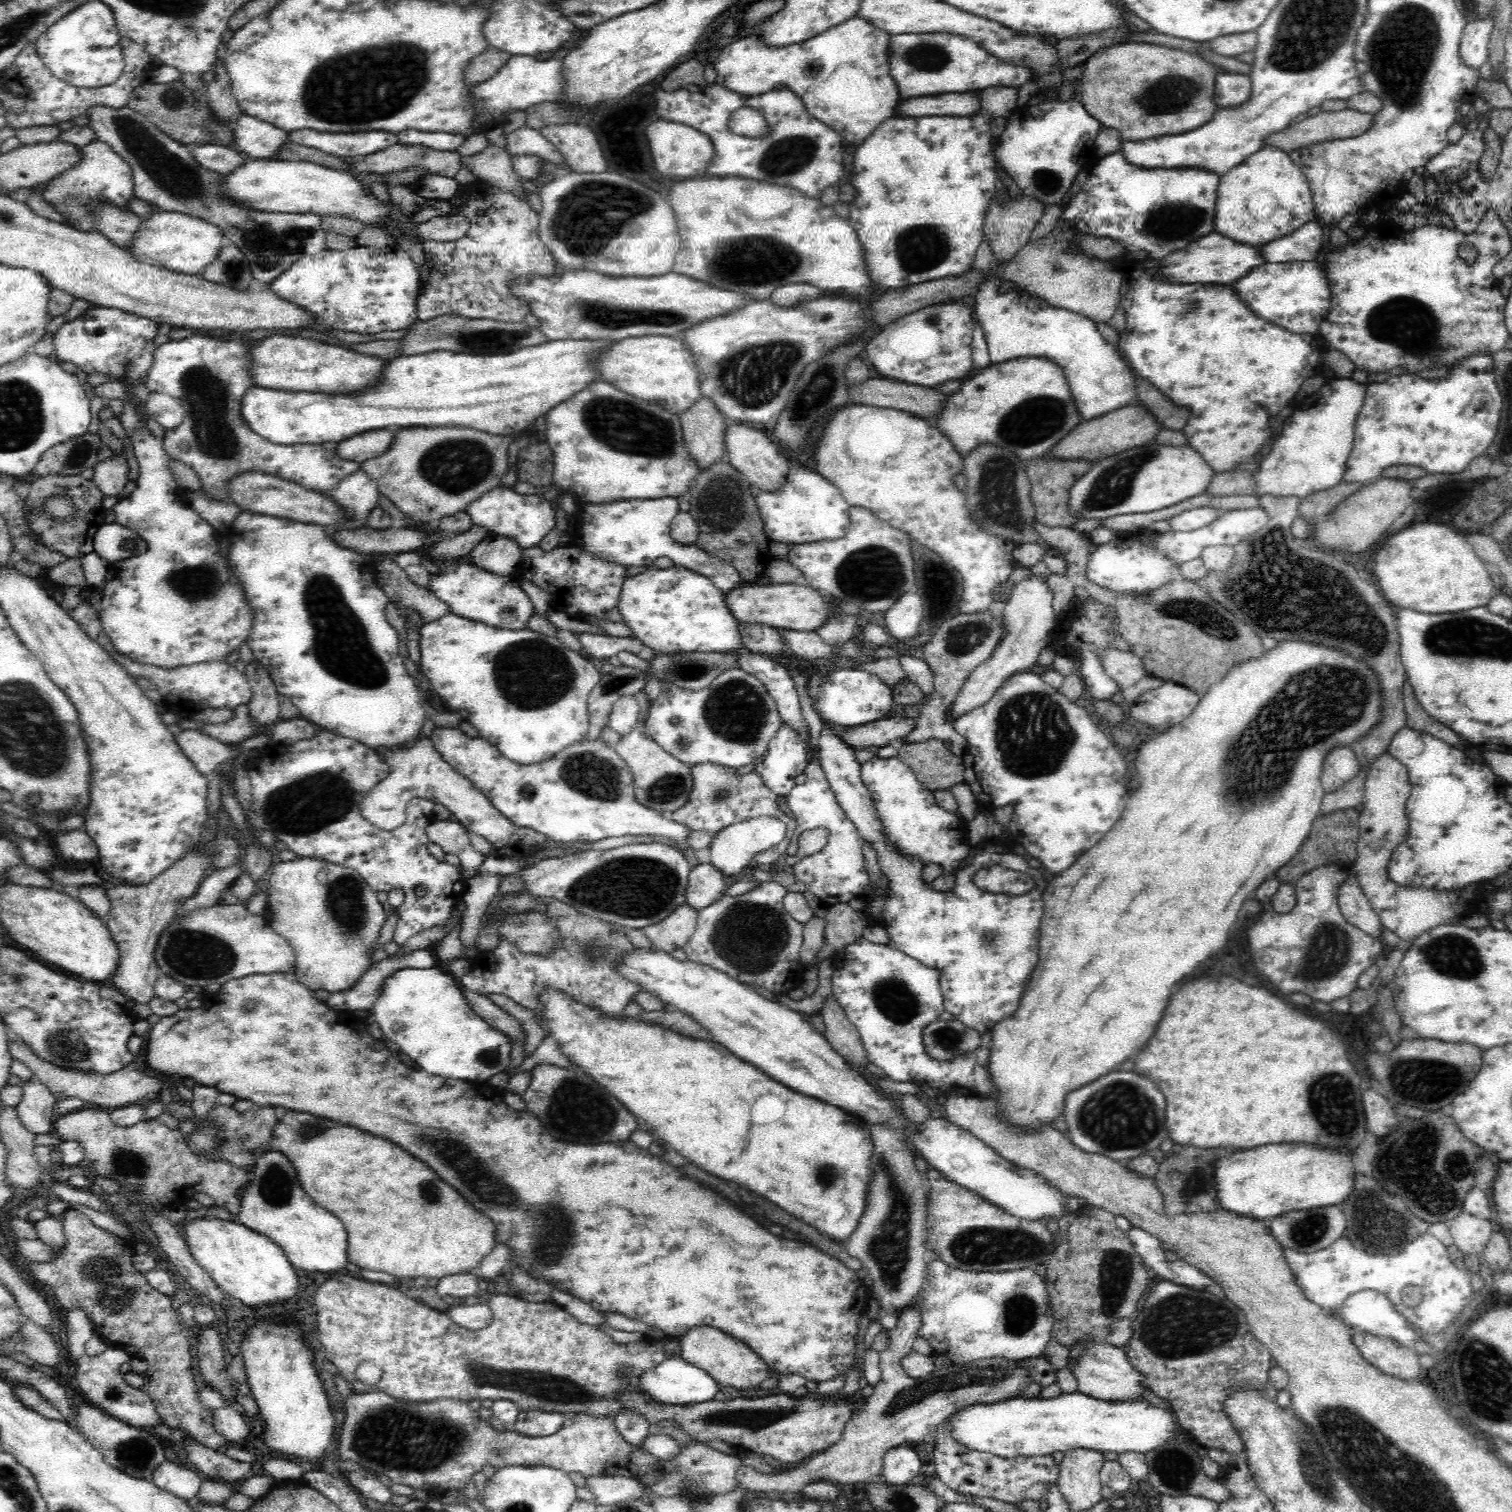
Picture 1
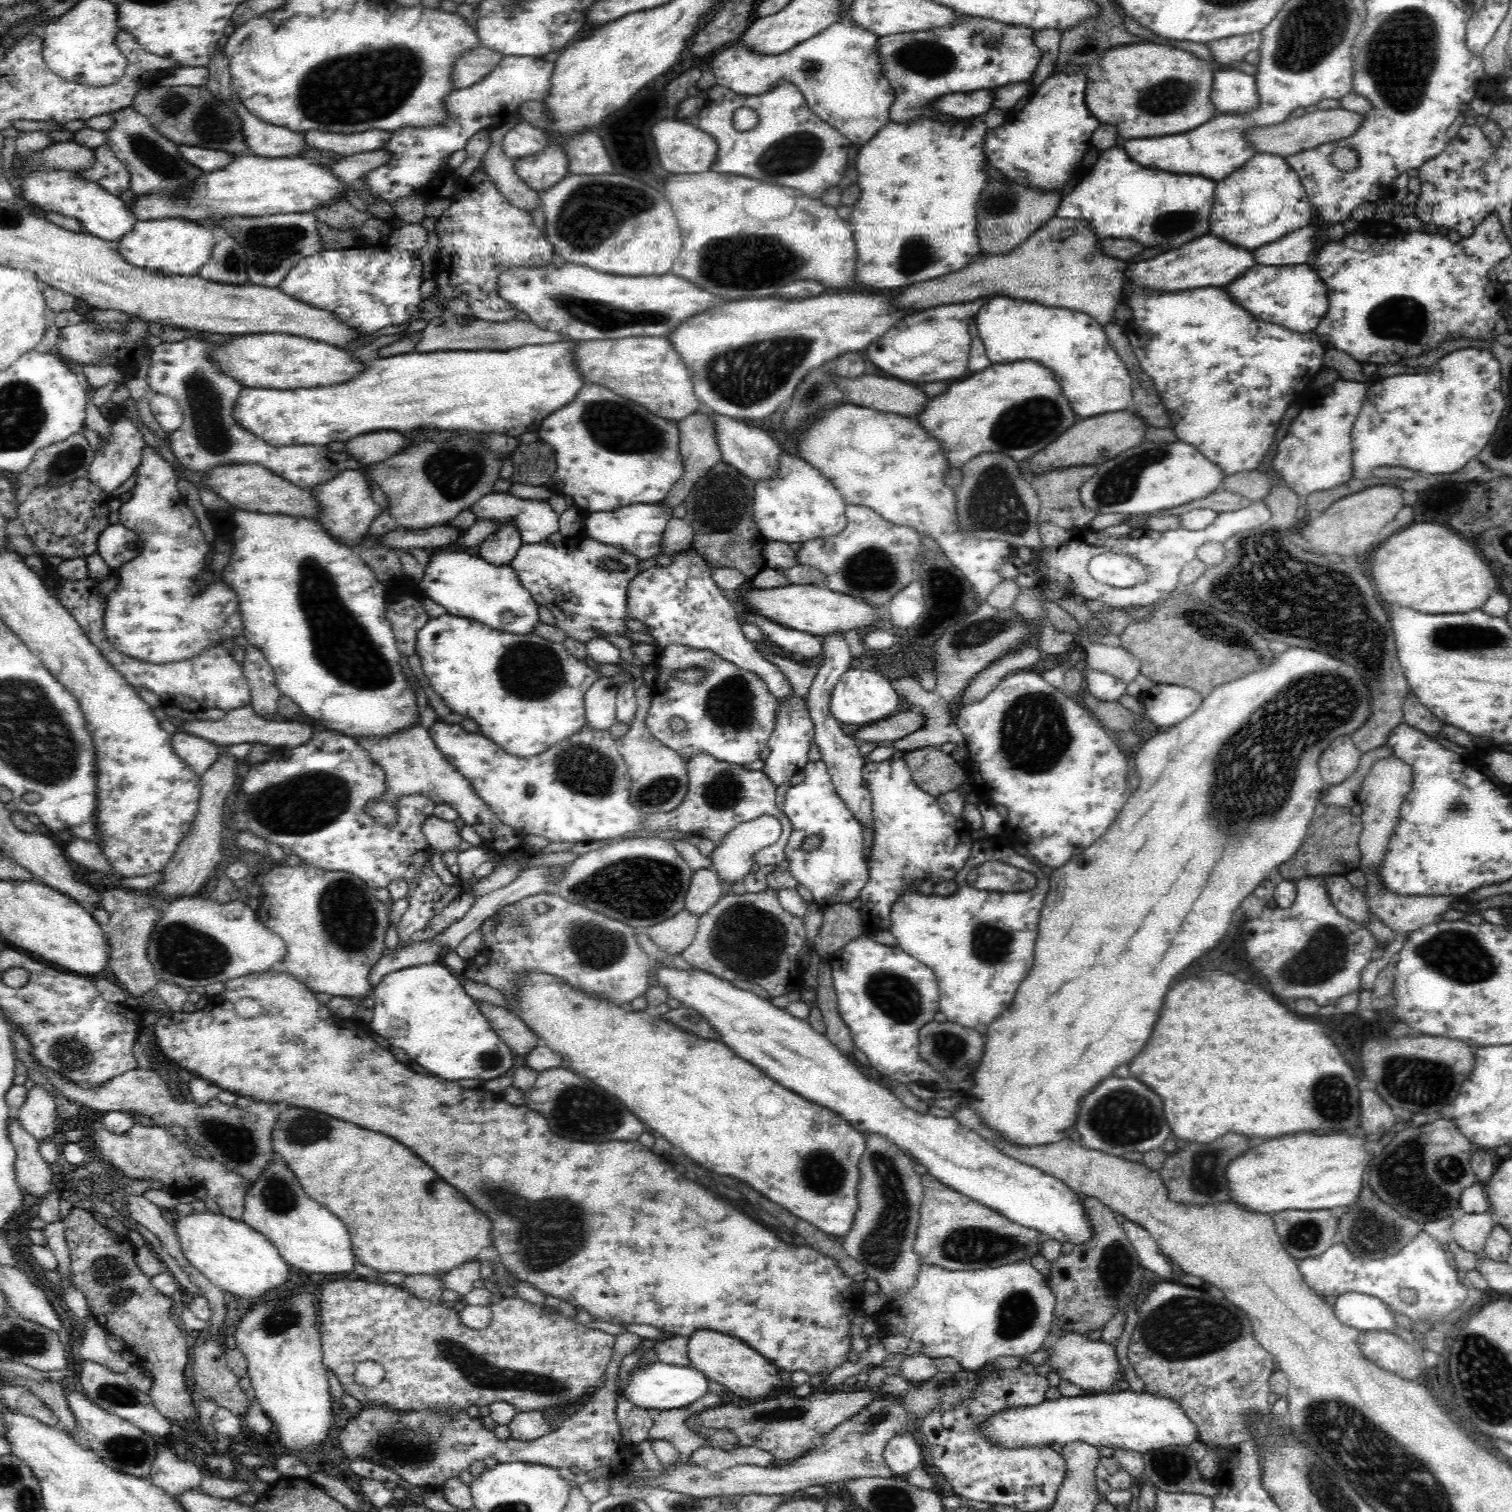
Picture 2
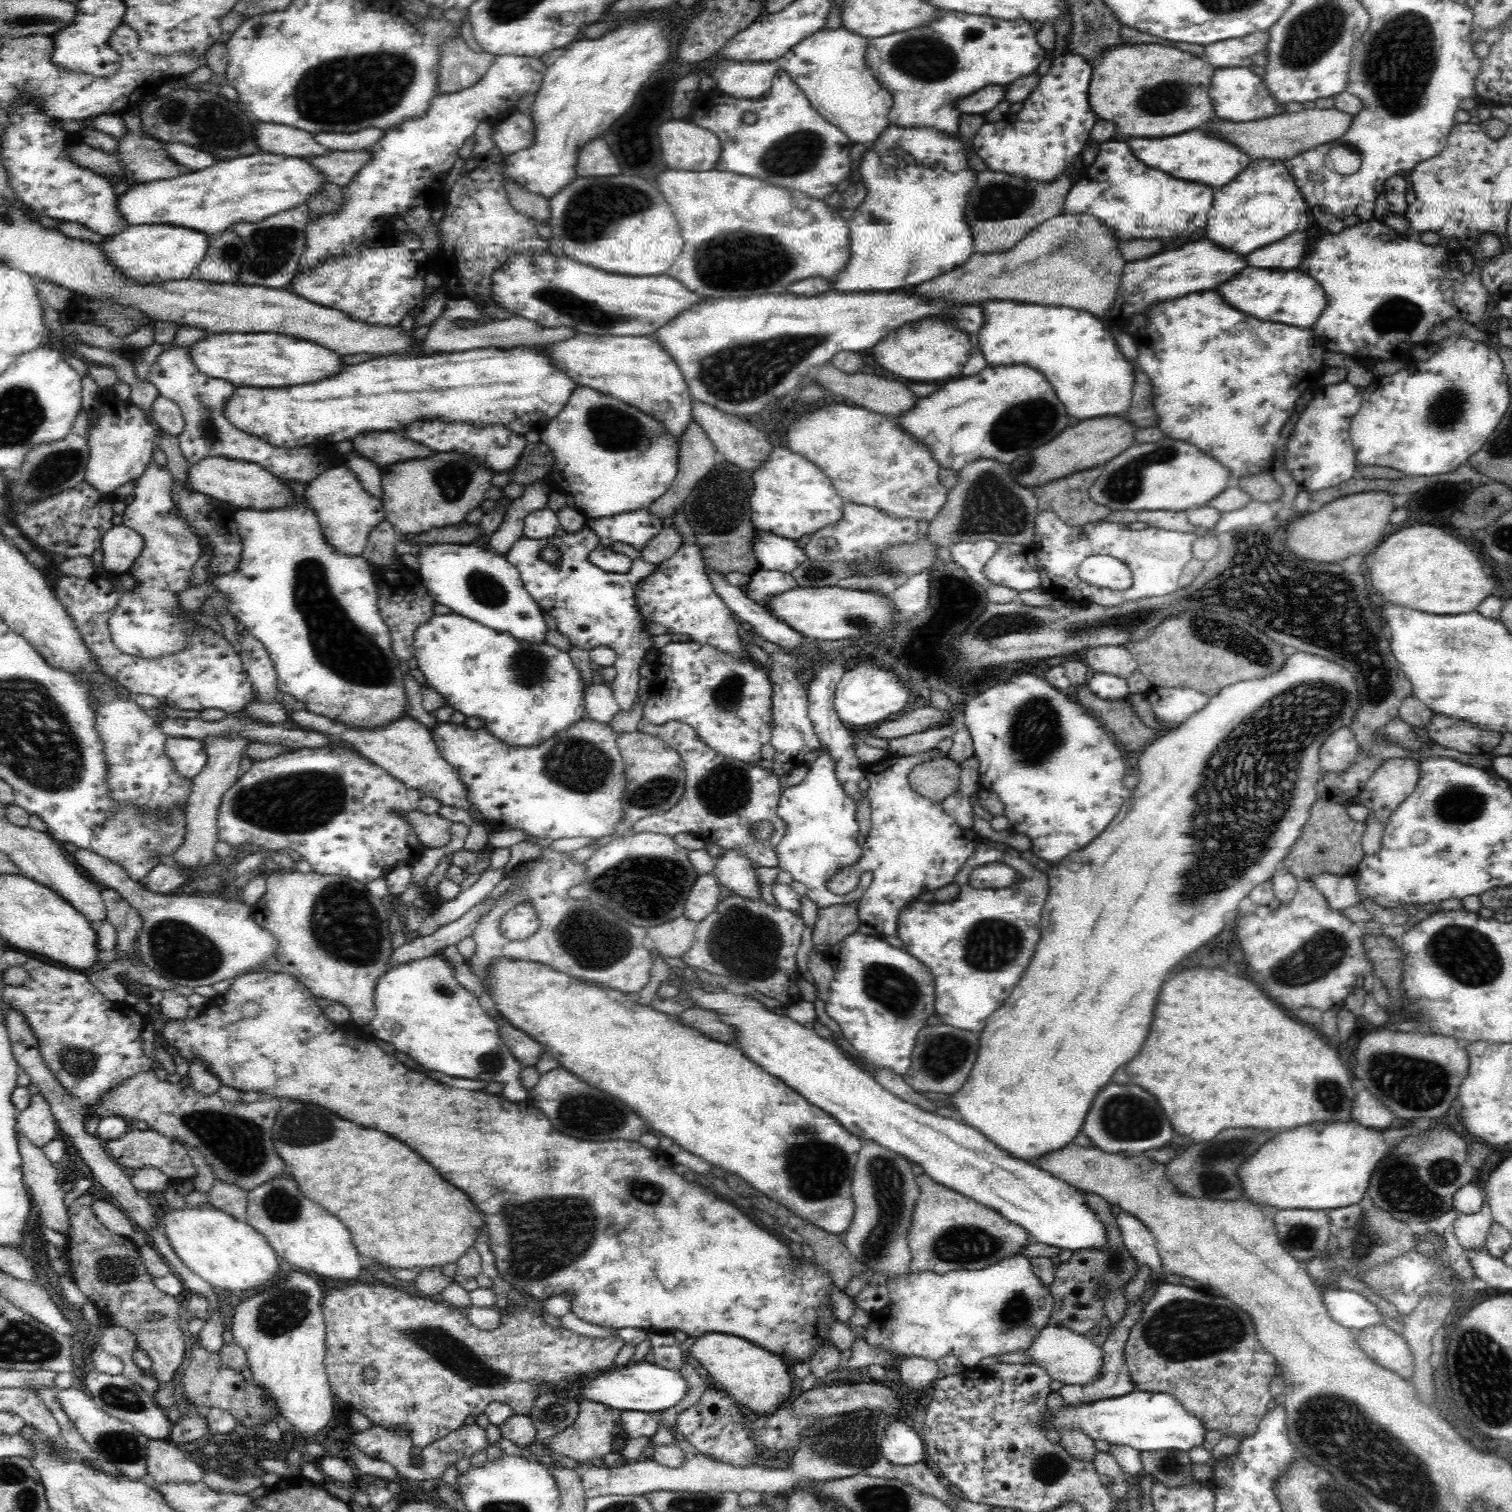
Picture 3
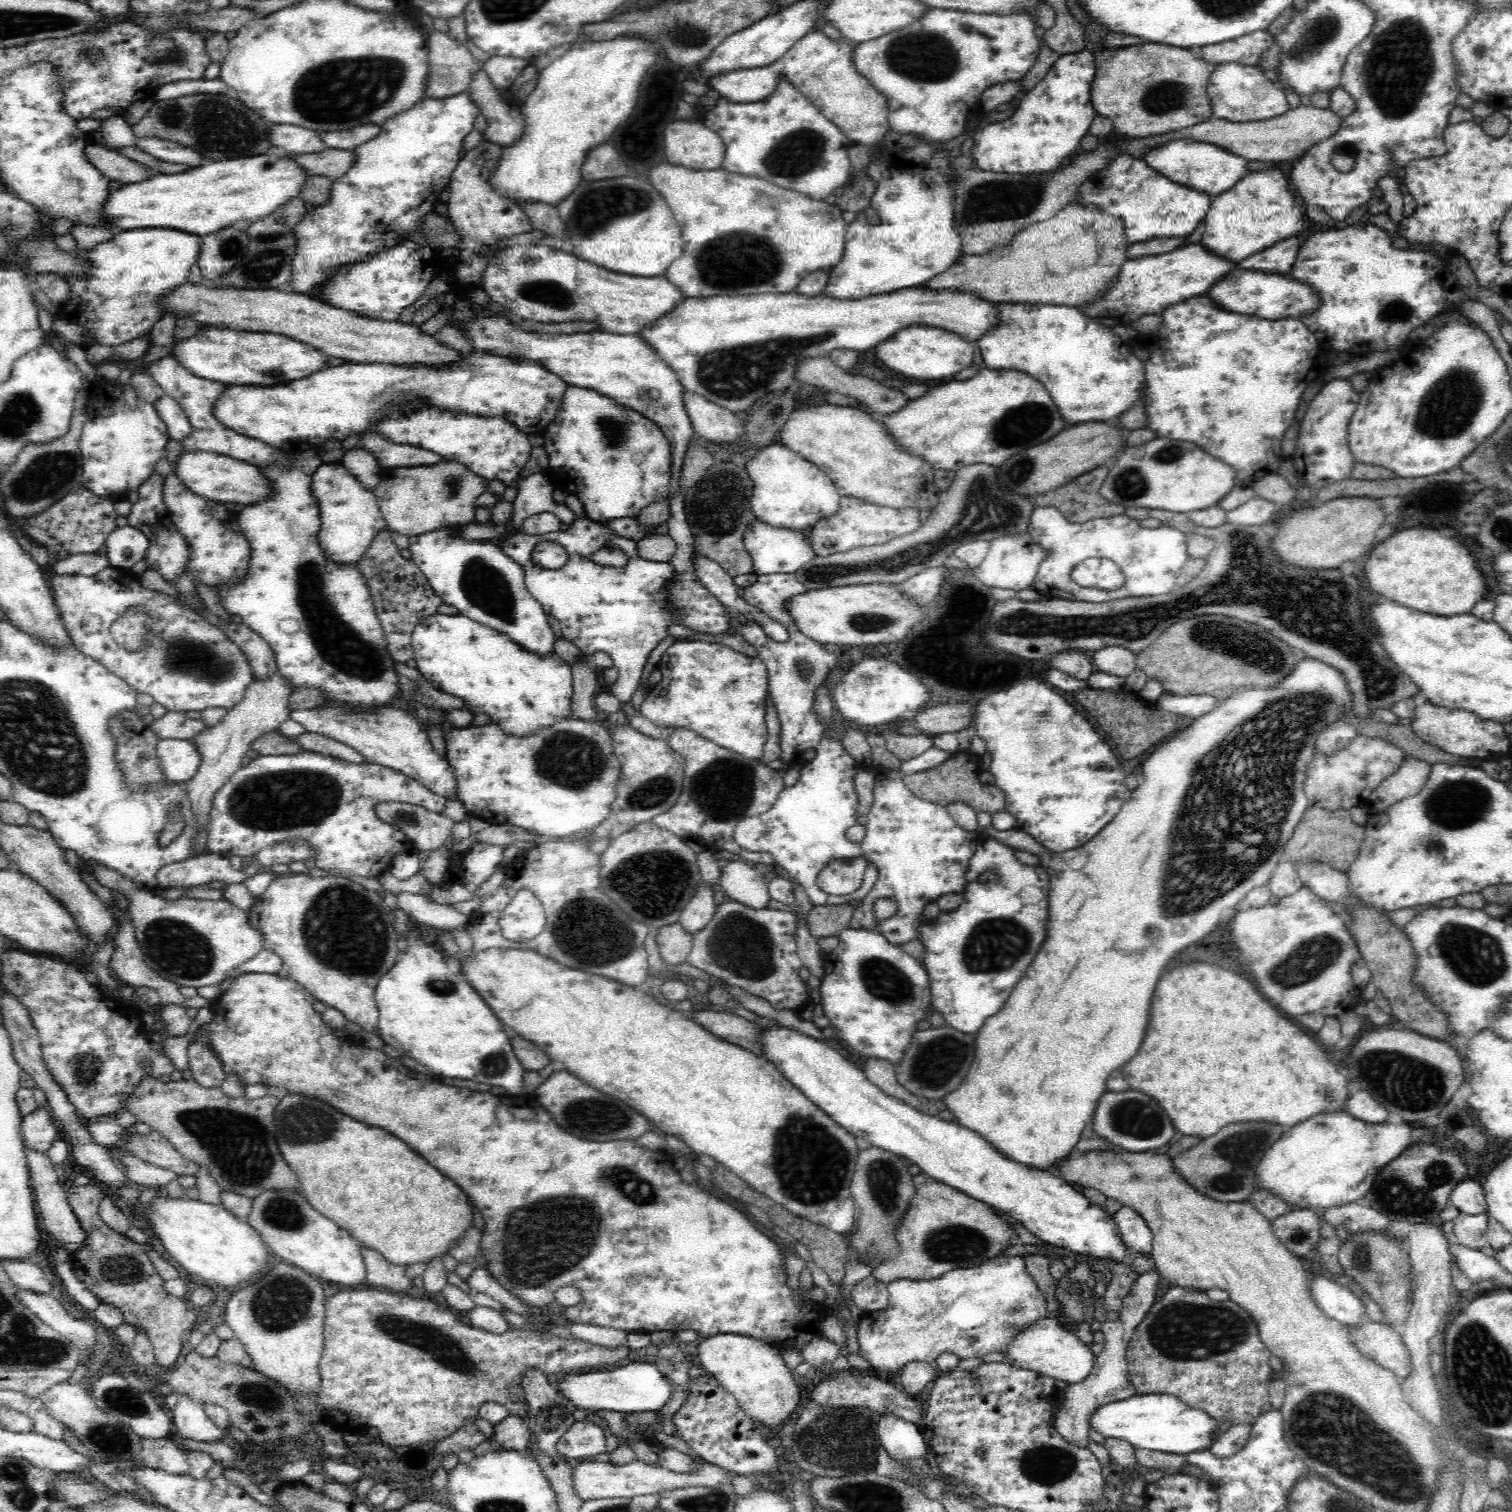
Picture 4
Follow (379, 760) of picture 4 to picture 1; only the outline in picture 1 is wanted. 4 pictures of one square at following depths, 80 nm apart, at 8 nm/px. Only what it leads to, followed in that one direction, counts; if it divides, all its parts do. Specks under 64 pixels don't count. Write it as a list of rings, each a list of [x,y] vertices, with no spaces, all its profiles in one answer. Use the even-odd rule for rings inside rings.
[[[422,734],[412,745],[397,746],[396,749],[378,748],[377,753],[381,755],[381,758],[389,766],[389,775],[368,791],[368,794],[363,796],[359,807],[364,820],[376,825],[379,829],[391,831],[392,829],[398,828],[401,824],[404,824],[405,808],[408,806],[409,800],[420,797],[431,800],[433,803],[443,804],[452,815],[456,816],[456,820],[467,828],[470,834],[478,835],[490,843],[492,855],[496,857],[516,857],[522,859],[522,866],[520,866],[520,871],[522,872],[524,872],[525,869],[532,868],[533,865],[539,863],[540,860],[551,857],[548,856],[550,852],[558,852],[559,850],[564,853],[564,855],[580,852],[575,846],[568,847],[564,843],[551,840],[548,836],[542,835],[541,832],[534,831],[532,828],[517,827],[514,823],[505,819],[505,817],[496,810],[496,807],[493,806],[490,799],[484,796],[484,794],[480,792],[480,789],[474,786],[471,780],[457,773],[432,746],[432,741]]]

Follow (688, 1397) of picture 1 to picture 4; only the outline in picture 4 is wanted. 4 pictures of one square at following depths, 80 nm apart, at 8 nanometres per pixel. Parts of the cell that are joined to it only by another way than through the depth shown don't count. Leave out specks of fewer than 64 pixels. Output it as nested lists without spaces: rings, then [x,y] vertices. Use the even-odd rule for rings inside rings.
[[[632,1362],[611,1371],[594,1370],[594,1374],[564,1375],[560,1378],[560,1392],[563,1398],[571,1400],[586,1410],[610,1410],[610,1412],[646,1412],[662,1408],[672,1398],[677,1384],[662,1374],[654,1363]]]

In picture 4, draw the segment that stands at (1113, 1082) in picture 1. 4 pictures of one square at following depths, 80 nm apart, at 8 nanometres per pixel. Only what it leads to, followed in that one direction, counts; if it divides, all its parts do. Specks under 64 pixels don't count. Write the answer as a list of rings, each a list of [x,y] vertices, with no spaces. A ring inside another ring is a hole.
[[[1136,1090],[1106,1092],[1100,1098],[1100,1104],[1096,1104],[1090,1122],[1092,1130],[1106,1143],[1133,1153],[1143,1153],[1164,1146],[1174,1136],[1175,1130],[1166,1112],[1150,1096],[1144,1096]]]

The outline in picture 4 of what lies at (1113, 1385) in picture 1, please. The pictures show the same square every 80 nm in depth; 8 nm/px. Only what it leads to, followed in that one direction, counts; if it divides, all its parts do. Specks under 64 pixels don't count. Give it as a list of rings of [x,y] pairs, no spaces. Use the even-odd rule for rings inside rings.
[[[1055,1318],[1034,1321],[1020,1331],[1006,1348],[1006,1362],[1011,1366],[1032,1370],[1044,1377],[1063,1380],[1068,1385],[1078,1384],[1090,1376],[1095,1356],[1090,1346],[1081,1341],[1077,1333],[1060,1326]]]

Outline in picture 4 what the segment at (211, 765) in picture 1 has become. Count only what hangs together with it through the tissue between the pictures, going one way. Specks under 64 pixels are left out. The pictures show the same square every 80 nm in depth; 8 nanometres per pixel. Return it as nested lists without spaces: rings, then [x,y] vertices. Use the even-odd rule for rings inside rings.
[[[160,739],[155,754],[165,778],[171,782],[190,780],[201,763],[200,753],[192,740]]]

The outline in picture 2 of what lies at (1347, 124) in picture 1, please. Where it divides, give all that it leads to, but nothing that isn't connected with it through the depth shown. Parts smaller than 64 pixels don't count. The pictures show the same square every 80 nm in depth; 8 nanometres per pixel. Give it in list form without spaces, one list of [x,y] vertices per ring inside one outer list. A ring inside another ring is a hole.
[[[1342,107],[1334,110],[1320,110],[1306,113],[1302,118],[1290,117],[1282,124],[1268,126],[1268,128],[1253,128],[1247,132],[1247,140],[1256,153],[1269,152],[1278,156],[1290,156],[1296,152],[1314,148],[1319,144],[1332,142],[1352,136],[1365,123],[1365,116],[1351,112]]]

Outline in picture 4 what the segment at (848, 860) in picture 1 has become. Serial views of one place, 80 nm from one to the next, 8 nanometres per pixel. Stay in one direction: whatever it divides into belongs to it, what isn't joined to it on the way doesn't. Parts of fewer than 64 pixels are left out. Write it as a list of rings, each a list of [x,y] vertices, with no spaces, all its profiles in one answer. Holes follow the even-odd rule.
[[[822,736],[820,742],[815,746],[816,757],[804,766],[801,770],[800,780],[791,787],[785,788],[771,806],[768,814],[761,818],[748,818],[738,824],[733,838],[738,844],[750,852],[768,852],[775,858],[776,866],[788,872],[792,879],[799,882],[809,899],[814,905],[841,905],[849,904],[851,900],[862,900],[868,891],[874,886],[878,871],[876,867],[868,866],[864,873],[862,884],[856,892],[846,896],[834,896],[824,892],[817,883],[818,875],[824,867],[833,860],[851,859],[863,856],[861,844],[854,843],[846,837],[846,831],[856,823],[856,806],[858,799],[854,789],[854,776],[858,772],[857,768],[866,766],[864,762],[857,762],[842,746],[842,741],[832,739],[832,736]],[[761,819],[764,819],[772,828],[771,831],[762,829]]]

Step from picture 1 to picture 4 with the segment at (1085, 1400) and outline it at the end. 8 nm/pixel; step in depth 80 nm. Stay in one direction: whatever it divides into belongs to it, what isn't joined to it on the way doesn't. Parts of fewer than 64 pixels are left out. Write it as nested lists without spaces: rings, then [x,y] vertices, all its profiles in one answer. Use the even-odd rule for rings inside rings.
[[[1134,1394],[1126,1400],[1108,1402],[1096,1408],[1088,1418],[1090,1428],[1102,1436],[1124,1439],[1135,1449],[1187,1455],[1209,1449],[1216,1419],[1202,1409],[1188,1407],[1184,1401],[1170,1394]]]

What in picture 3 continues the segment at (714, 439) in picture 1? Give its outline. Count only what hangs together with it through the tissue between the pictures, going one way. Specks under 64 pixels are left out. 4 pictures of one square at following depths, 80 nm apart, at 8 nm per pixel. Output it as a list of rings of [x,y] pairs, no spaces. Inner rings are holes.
[[[694,420],[688,422],[688,426],[683,434],[678,439],[679,443],[679,461],[678,472],[673,480],[671,487],[660,498],[653,502],[649,506],[649,512],[659,516],[660,518],[666,518],[672,516],[678,507],[683,506],[685,497],[692,492],[692,489],[698,484],[699,480],[702,480],[711,470],[714,465],[720,459],[717,448],[714,443],[705,434],[705,430]]]

